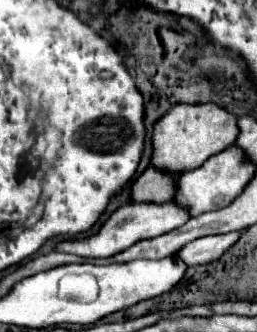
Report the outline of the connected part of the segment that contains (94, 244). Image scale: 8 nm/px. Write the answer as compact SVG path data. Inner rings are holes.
M170 202L170 204L128 204L128 206L114 210L96 234L90 234L86 238L78 238L78 240L58 242L56 250L76 254L76 256L86 256L86 258L108 258L108 256L114 256L114 254L130 248L132 244L136 244L140 240L148 240L148 238L166 234L166 232L174 230L176 226L182 226L186 220L188 220L188 214L184 210L180 210L174 202Z

